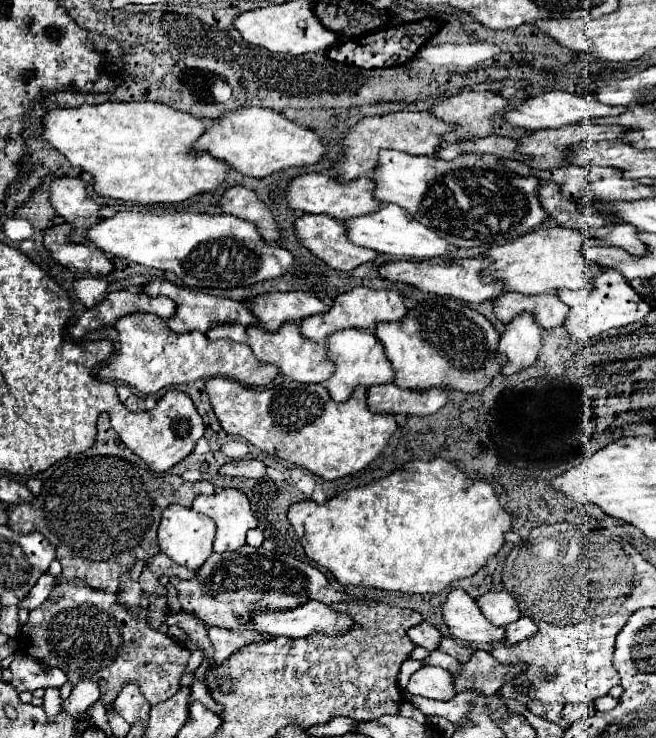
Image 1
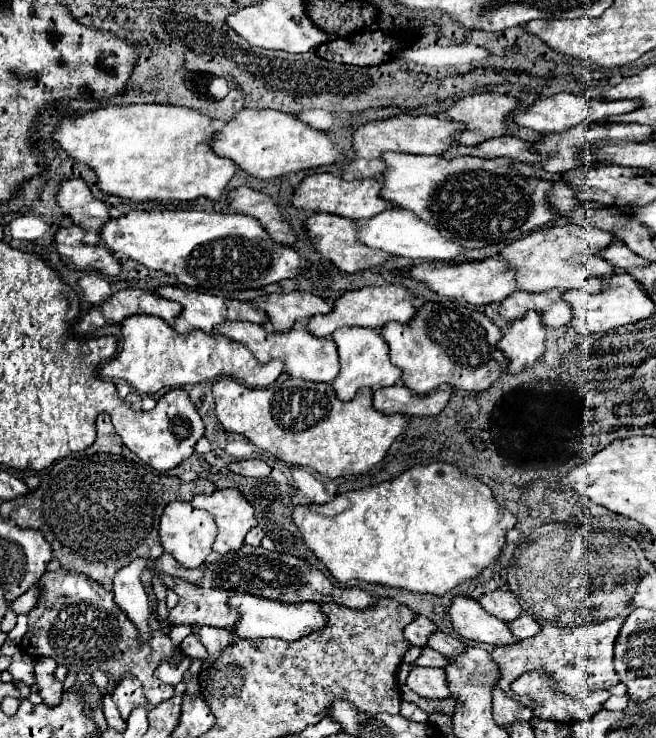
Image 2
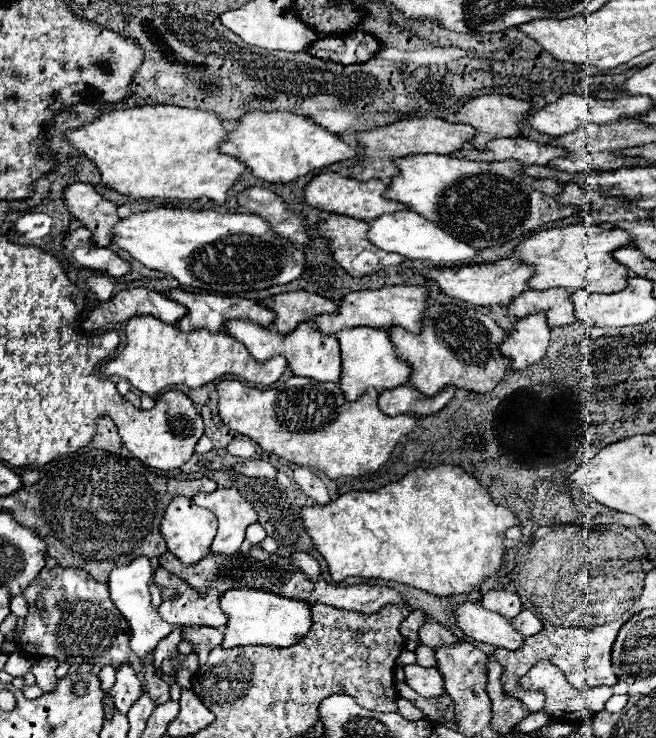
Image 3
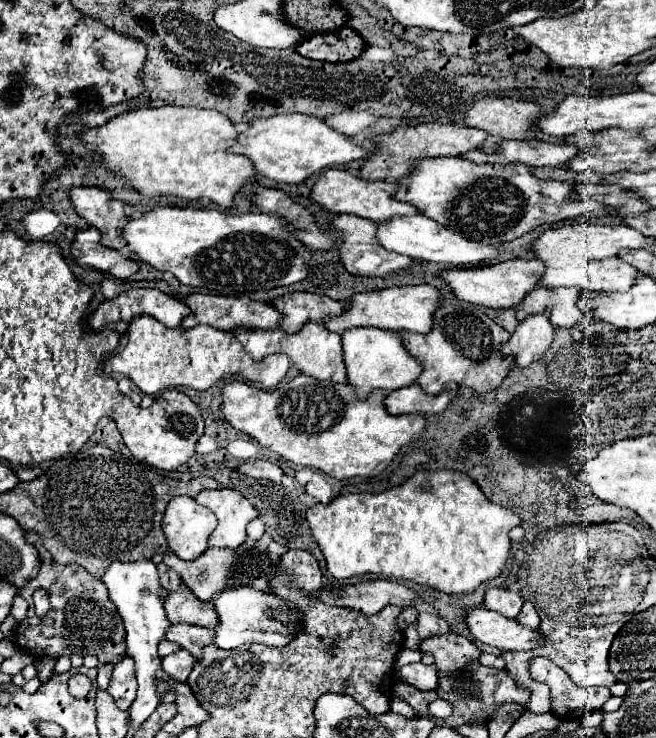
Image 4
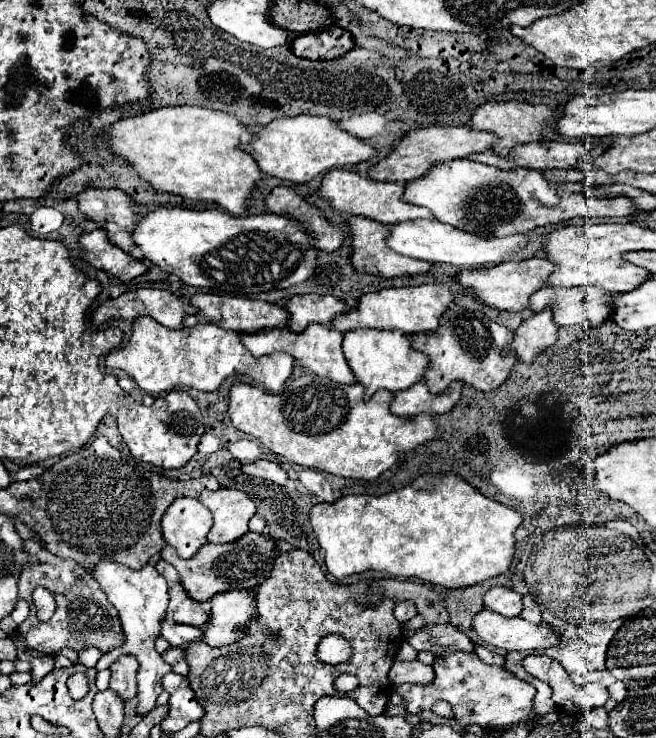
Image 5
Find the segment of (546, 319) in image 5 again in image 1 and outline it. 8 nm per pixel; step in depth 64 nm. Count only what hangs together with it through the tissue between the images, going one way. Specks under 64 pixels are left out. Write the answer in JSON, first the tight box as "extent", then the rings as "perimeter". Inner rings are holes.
{"extent":[500,312,542,370],"perimeter":[[[524,312],[516,316],[500,336],[500,352],[508,358],[508,364],[518,370],[528,368],[538,358],[542,346],[542,328],[534,322],[532,314]]]}

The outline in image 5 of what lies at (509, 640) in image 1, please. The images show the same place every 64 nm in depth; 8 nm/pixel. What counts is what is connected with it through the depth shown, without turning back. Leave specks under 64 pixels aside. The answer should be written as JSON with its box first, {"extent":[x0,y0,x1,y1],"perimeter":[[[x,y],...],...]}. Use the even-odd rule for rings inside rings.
{"extent":[520,594,540,624],"perimeter":[[[530,594],[524,596],[524,608],[520,612],[520,618],[528,620],[532,624],[540,624],[540,608],[534,604],[534,600],[532,600]]]}

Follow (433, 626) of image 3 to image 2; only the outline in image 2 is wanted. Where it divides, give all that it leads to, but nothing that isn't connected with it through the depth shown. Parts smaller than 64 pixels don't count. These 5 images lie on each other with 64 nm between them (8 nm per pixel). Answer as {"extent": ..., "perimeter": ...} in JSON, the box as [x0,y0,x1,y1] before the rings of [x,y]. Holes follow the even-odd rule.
{"extent":[428,630,466,656],"perimeter":[[[440,630],[434,634],[434,638],[428,640],[428,646],[444,656],[460,656],[466,650],[466,646],[462,642],[458,642],[458,638],[454,638],[450,634],[442,634]]]}

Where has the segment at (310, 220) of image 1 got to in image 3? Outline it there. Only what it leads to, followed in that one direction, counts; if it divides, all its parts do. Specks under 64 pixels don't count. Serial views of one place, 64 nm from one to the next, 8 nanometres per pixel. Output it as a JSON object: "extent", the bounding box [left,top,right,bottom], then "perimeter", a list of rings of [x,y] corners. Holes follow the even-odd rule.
{"extent":[318,214,404,276],"perimeter":[[[330,214],[326,220],[318,222],[318,234],[328,242],[328,248],[334,256],[334,260],[350,274],[350,276],[364,276],[364,274],[372,274],[378,272],[380,268],[392,266],[392,264],[400,264],[404,258],[398,254],[390,254],[384,252],[380,248],[376,248],[374,244],[368,242],[366,238],[368,232],[368,224],[356,218],[348,218],[348,216],[340,216],[340,214]]]}

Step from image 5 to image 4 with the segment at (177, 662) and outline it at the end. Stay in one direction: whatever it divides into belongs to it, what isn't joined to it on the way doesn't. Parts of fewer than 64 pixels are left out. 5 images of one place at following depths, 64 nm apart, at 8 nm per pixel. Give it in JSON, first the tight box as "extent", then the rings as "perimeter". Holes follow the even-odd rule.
{"extent":[162,650,196,682],"perimeter":[[[184,650],[162,658],[162,670],[168,676],[172,676],[172,680],[176,680],[176,682],[186,682],[194,664],[196,664],[196,658],[190,652],[184,652]]]}

